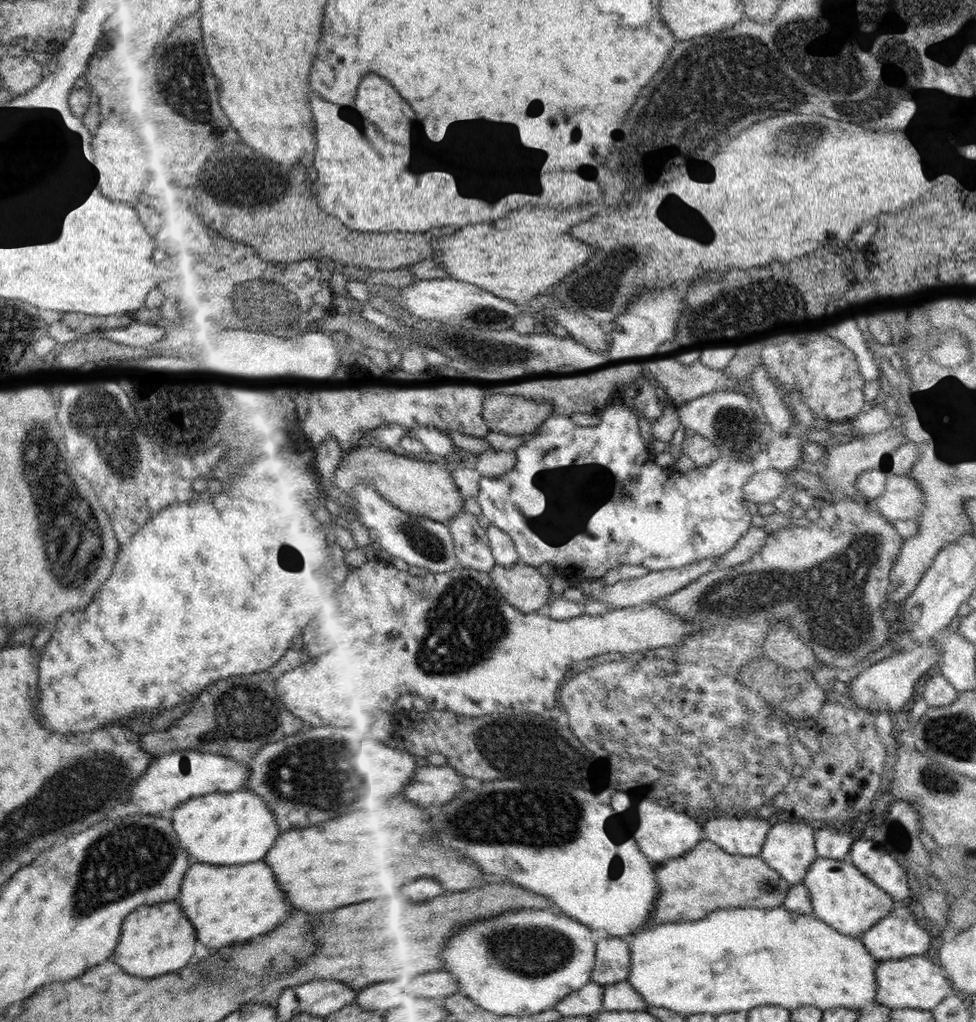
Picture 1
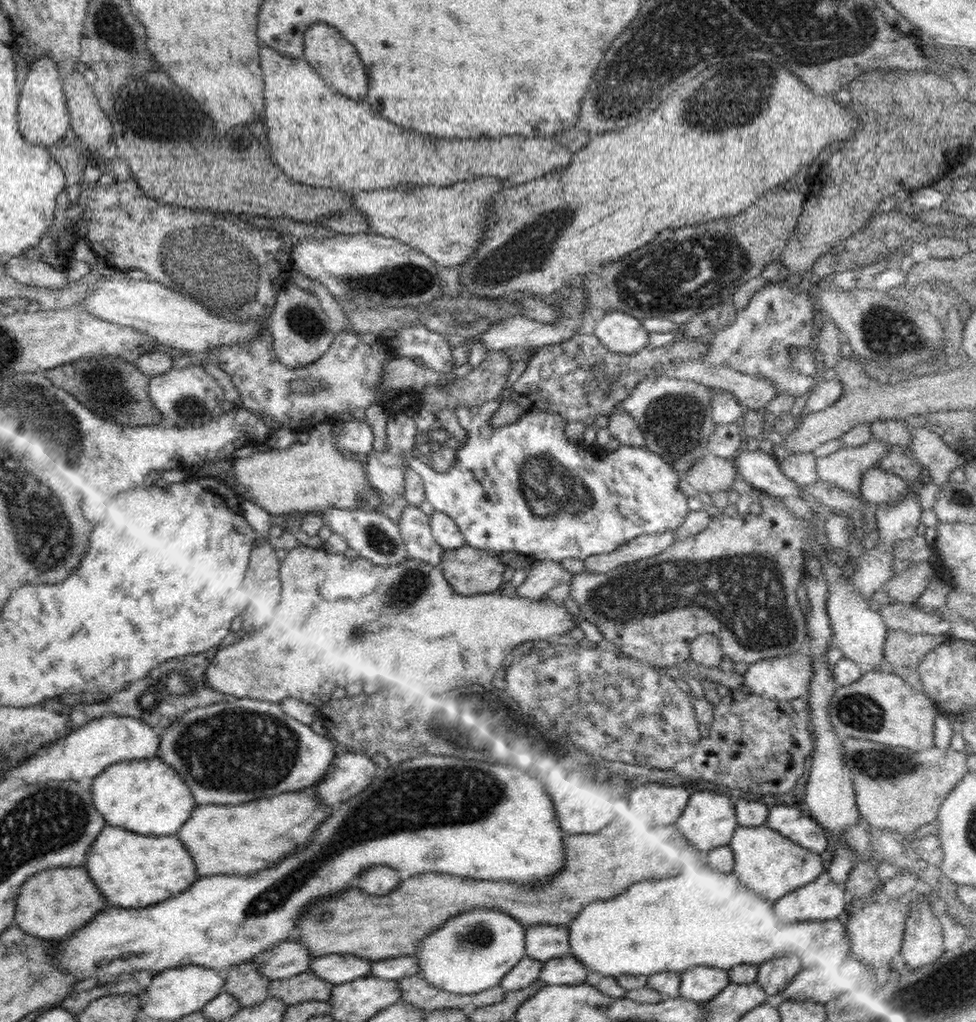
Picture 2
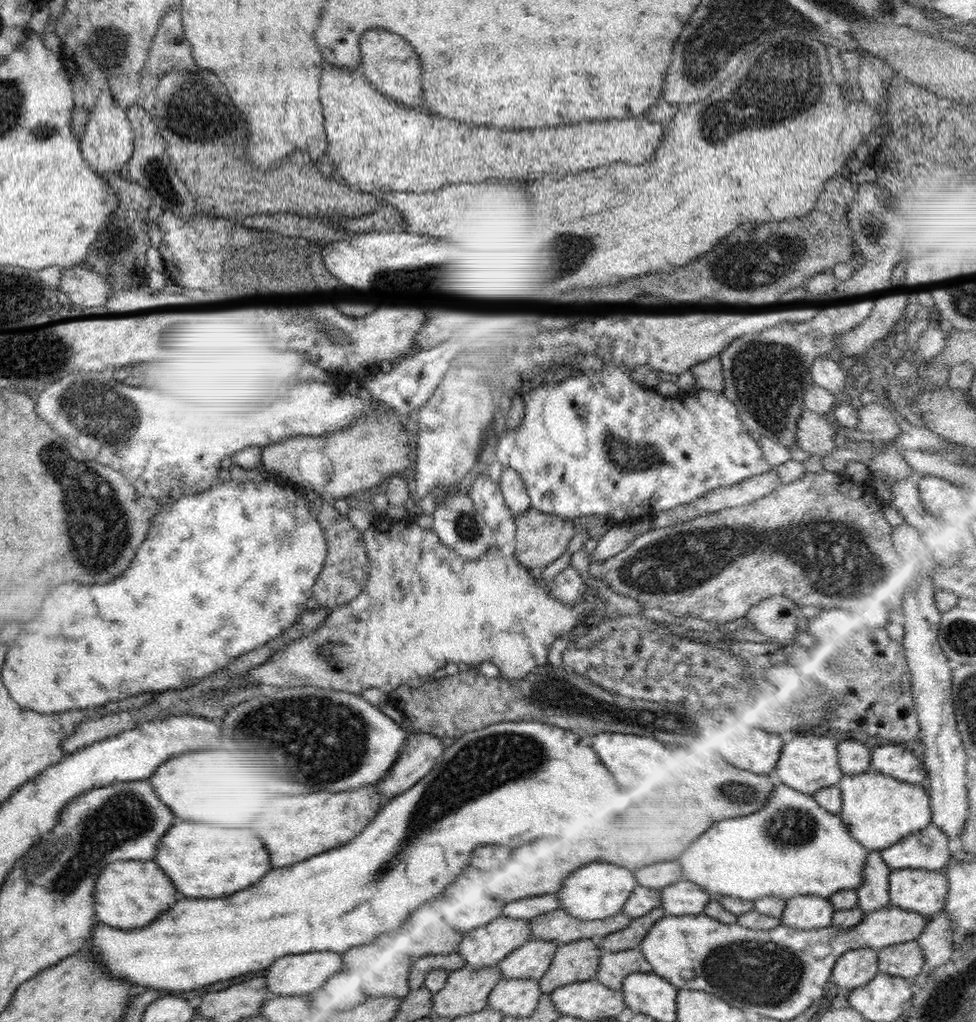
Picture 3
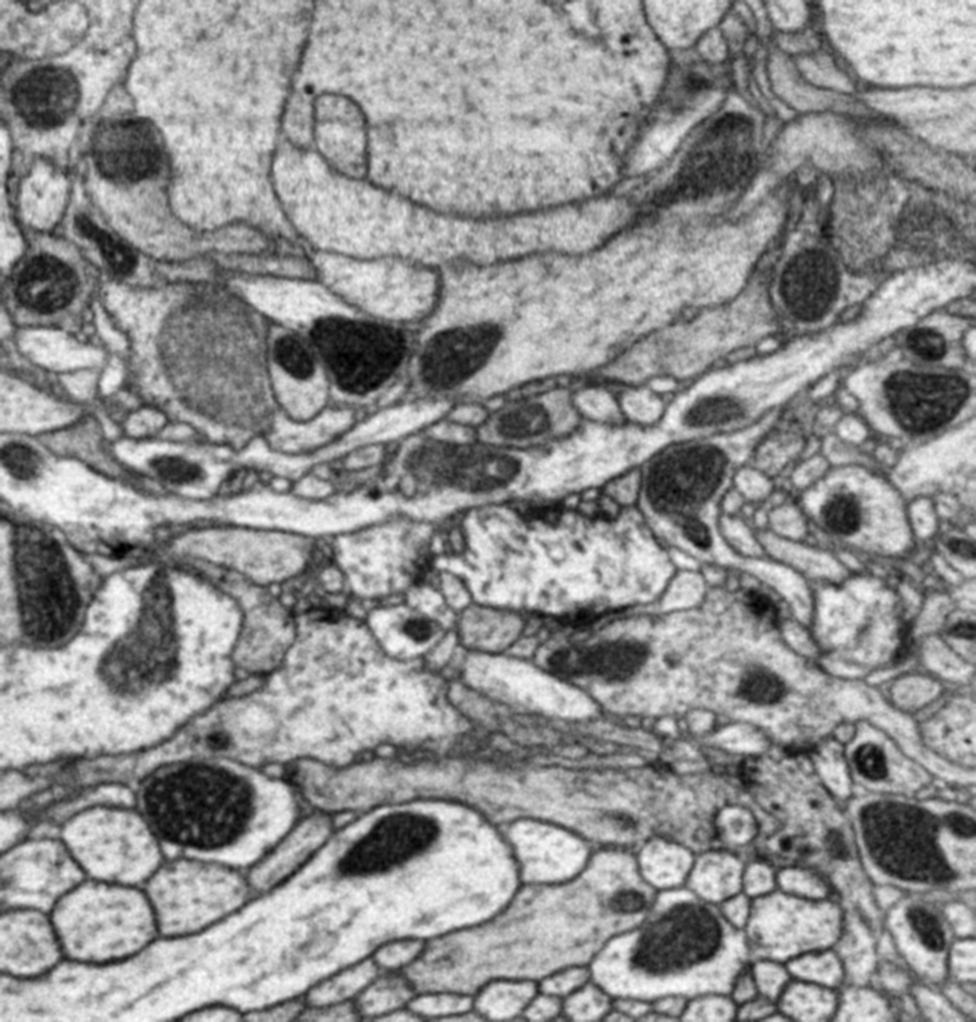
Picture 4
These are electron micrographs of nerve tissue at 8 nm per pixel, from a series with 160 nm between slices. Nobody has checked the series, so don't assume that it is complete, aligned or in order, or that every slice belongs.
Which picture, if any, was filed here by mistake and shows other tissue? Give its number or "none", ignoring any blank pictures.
none

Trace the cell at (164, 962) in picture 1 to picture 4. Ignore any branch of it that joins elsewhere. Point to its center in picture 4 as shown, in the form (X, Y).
(20, 942)

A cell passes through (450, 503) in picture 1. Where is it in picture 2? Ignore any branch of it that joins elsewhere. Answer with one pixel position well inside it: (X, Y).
(309, 477)

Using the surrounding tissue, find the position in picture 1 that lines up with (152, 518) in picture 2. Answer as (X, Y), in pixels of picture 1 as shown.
(209, 542)

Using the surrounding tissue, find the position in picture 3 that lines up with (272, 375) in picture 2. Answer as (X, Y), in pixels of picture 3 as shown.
(333, 334)

